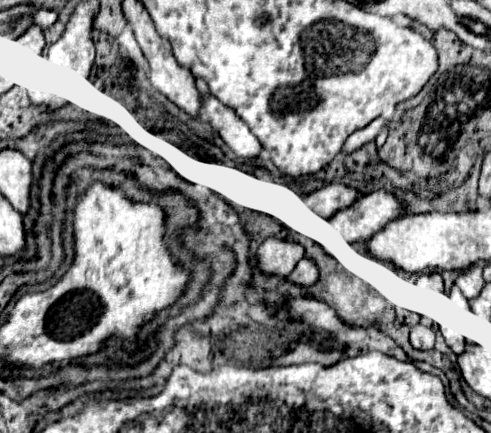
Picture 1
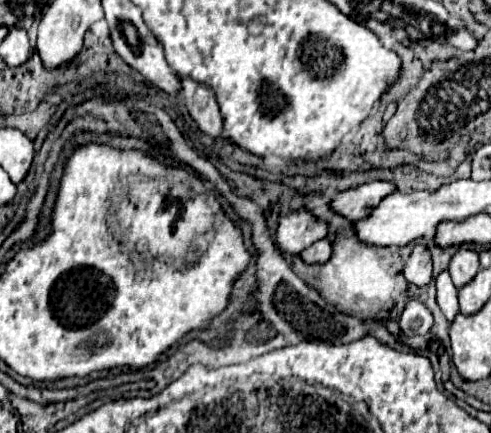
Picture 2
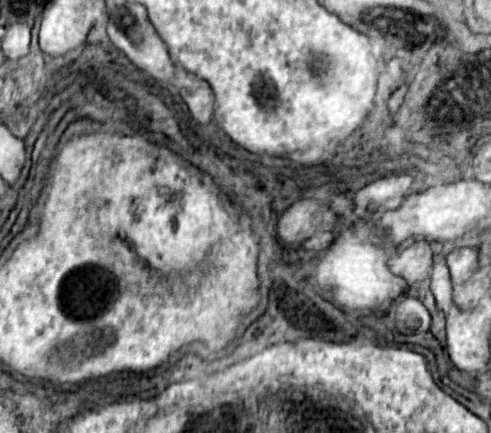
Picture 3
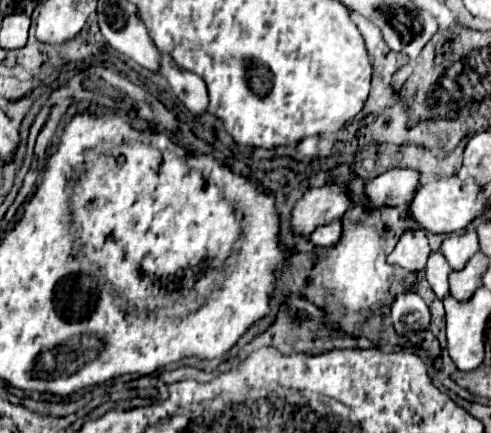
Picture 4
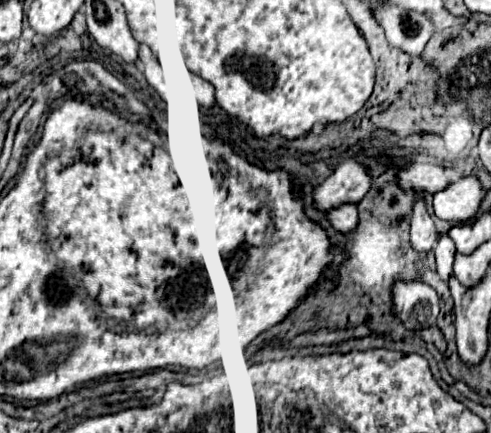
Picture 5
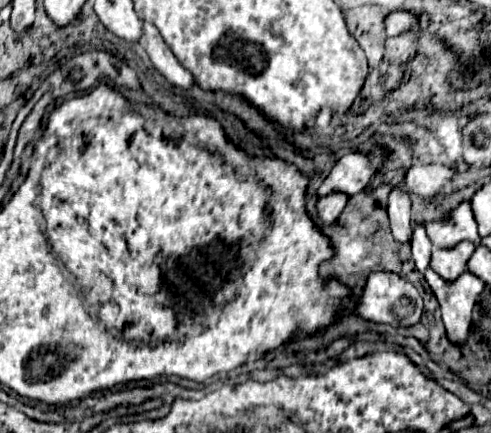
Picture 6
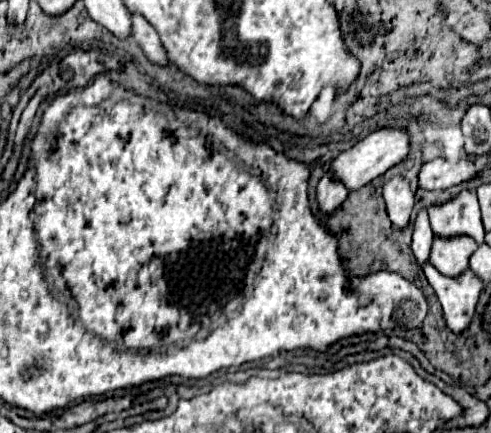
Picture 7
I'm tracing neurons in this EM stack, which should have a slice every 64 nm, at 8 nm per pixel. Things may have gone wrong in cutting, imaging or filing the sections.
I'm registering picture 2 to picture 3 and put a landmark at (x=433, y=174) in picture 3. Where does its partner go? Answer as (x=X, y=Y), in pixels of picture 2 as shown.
(x=427, y=172)

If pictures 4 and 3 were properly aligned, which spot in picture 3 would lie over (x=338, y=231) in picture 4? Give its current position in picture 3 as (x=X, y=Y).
(x=336, y=231)

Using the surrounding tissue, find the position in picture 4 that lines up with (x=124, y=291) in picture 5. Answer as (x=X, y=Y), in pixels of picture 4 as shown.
(x=133, y=290)

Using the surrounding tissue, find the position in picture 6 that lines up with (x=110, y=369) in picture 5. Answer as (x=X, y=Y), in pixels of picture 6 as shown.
(x=124, y=372)

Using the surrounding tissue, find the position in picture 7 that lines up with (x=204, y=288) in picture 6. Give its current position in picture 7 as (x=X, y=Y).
(x=211, y=284)

